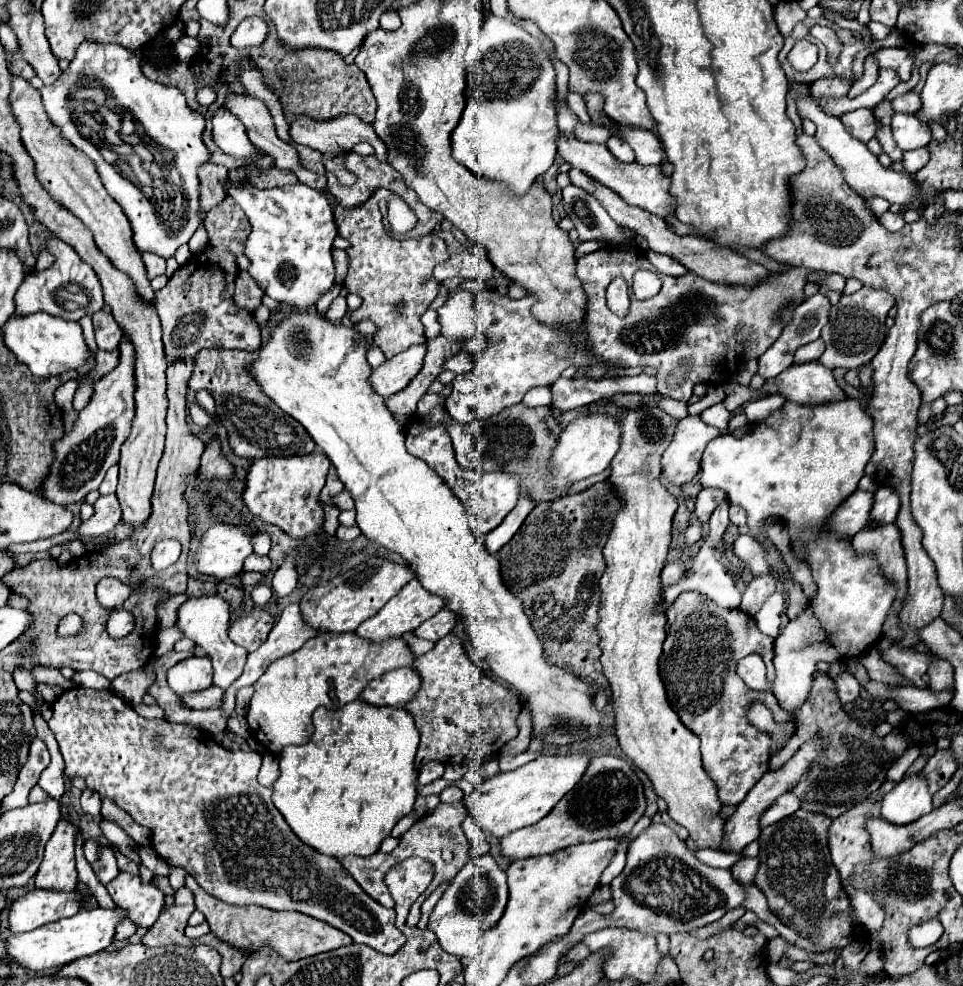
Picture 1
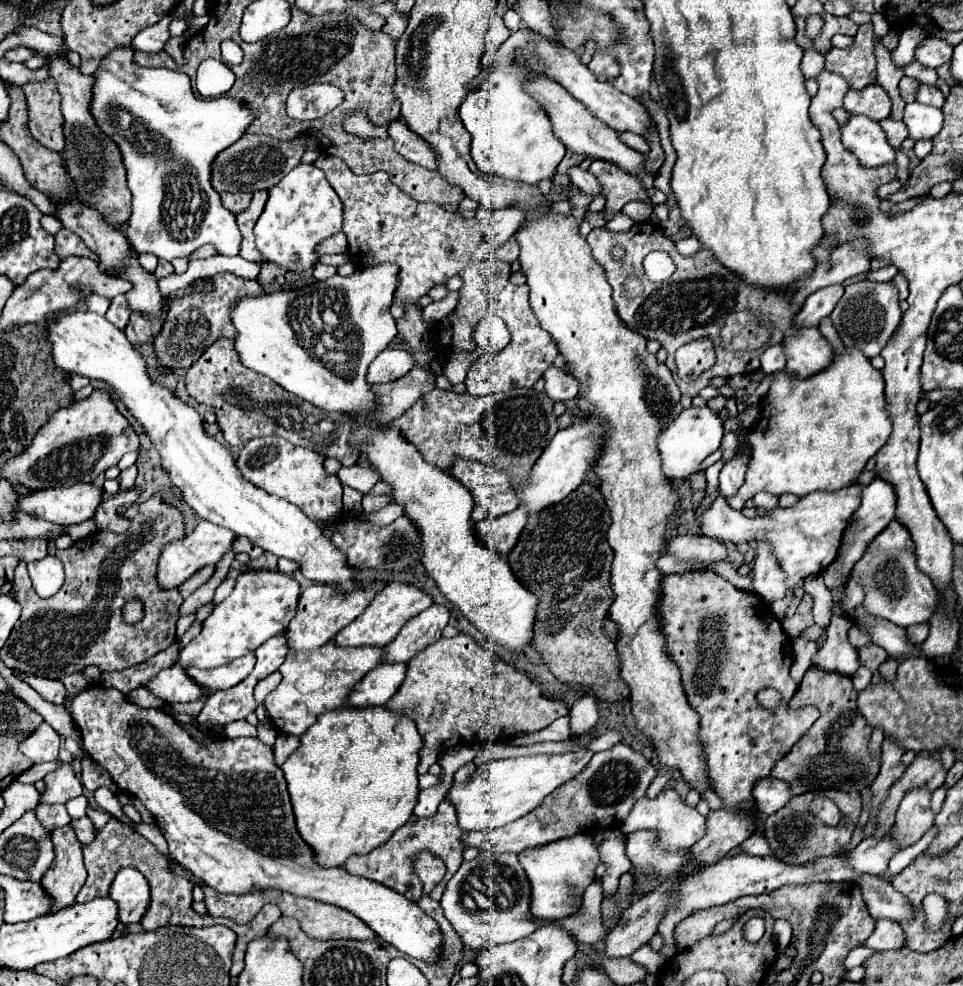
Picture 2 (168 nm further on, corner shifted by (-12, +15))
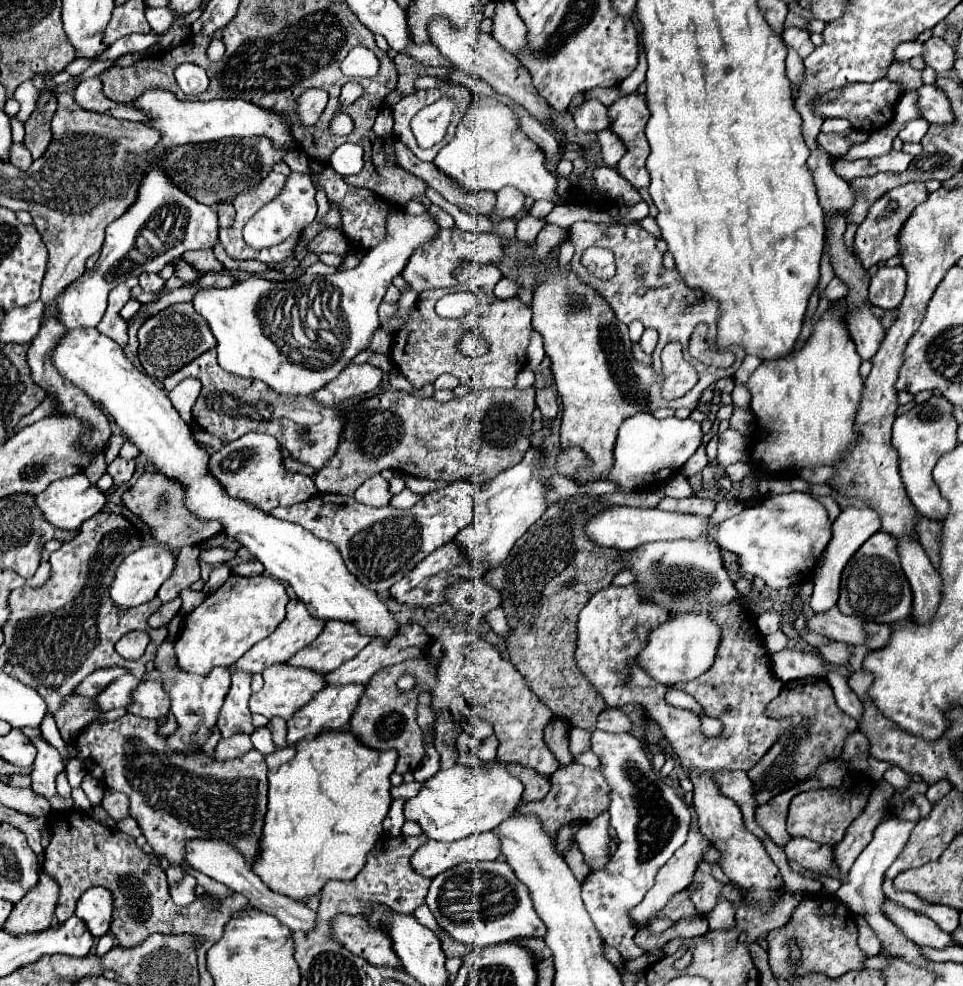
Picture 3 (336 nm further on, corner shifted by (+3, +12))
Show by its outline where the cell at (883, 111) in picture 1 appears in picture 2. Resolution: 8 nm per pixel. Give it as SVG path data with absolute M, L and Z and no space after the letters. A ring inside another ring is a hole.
M904 76L904 78L900 80L900 96L902 96L902 100L904 100L904 102L914 102L914 100L916 100L918 86L920 86L920 82L918 82L916 78Z

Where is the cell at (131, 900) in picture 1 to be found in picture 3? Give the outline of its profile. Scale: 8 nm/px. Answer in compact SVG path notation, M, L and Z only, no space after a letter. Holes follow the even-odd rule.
M93 887L81 895L75 909L77 917L85 921L93 937L101 937L109 931L113 919L113 895L105 887Z

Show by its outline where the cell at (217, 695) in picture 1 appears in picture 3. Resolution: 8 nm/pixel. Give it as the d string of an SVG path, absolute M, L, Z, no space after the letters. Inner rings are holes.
M127 673L115 679L107 689L103 689L101 695L95 697L95 703L101 707L101 711L109 711L113 707L129 707L133 687L137 687L137 683L141 683L141 679Z

